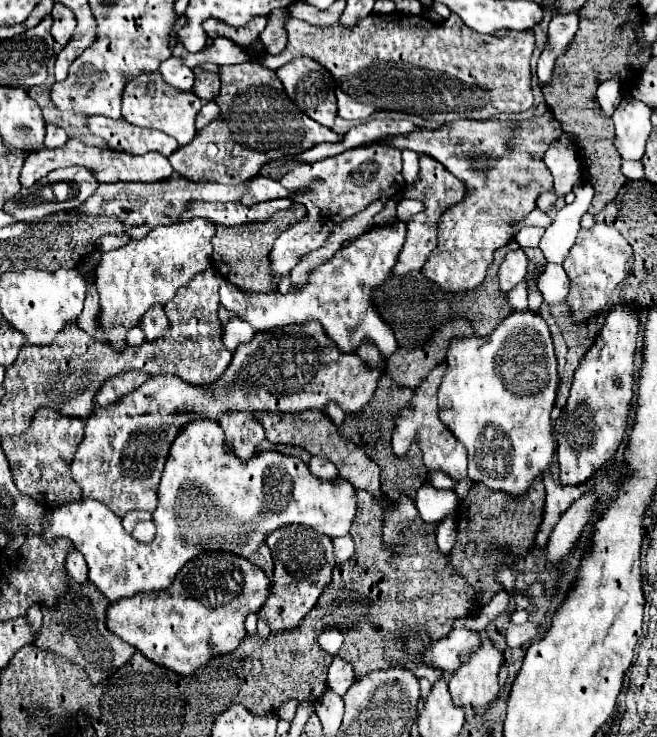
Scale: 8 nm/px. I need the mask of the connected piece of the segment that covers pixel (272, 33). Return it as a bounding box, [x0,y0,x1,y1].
[260,8,290,54]

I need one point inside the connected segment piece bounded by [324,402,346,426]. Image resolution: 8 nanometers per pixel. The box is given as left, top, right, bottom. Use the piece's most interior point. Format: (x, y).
(333, 411)

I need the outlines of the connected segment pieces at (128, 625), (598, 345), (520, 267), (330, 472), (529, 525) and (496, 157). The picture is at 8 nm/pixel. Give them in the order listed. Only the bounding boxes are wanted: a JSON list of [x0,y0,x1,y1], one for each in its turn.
[[106,552,270,676],[554,306,640,486],[500,250,528,292],[308,456,338,480],[450,476,546,558],[388,112,562,292]]

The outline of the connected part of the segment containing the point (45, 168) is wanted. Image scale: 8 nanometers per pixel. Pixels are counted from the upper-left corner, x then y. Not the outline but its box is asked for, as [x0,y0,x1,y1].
[20,138,172,188]

